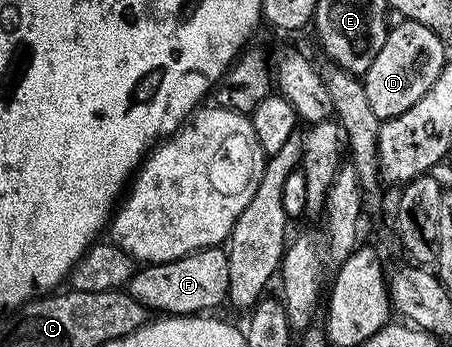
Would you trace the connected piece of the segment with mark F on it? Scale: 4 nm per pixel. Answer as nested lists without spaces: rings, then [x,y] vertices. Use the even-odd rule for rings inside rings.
[[[224,247],[200,248],[189,256],[184,256],[162,264],[147,264],[138,267],[129,279],[127,291],[135,302],[153,314],[165,316],[196,316],[209,314],[222,303],[226,303],[229,295],[229,254]]]

